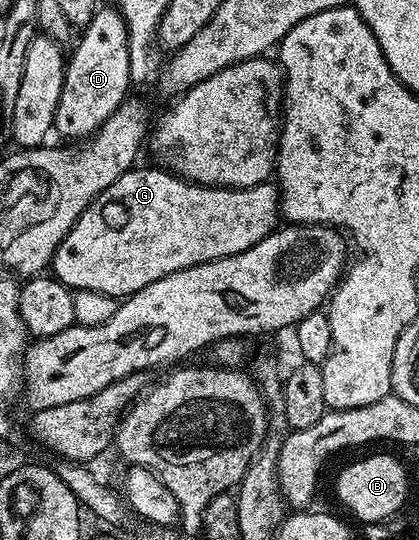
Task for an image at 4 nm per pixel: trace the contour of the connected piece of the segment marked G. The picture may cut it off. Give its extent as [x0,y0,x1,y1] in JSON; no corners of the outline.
[50,167,281,298]

